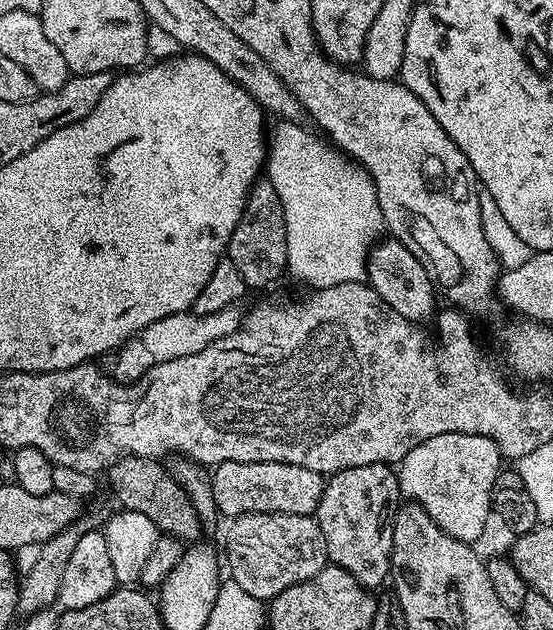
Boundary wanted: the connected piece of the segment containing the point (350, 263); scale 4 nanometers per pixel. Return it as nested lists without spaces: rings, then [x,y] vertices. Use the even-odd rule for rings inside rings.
[[[281,121],[276,125],[278,127],[274,131],[272,128],[267,139],[267,178],[271,185],[275,185],[279,201],[283,201],[288,274],[302,279],[309,289],[366,282],[365,266],[369,260],[369,250],[386,230],[372,179],[356,162],[350,161],[338,148],[326,142],[316,130],[308,131],[300,127],[302,124],[297,121]]]

